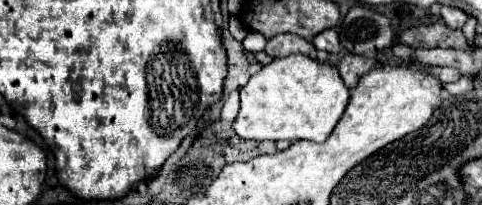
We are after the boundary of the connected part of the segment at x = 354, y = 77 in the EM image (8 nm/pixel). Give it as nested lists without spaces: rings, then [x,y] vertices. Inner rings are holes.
[[[344,55],[336,63],[338,73],[340,73],[344,85],[348,85],[348,89],[354,89],[356,83],[358,83],[358,79],[362,75],[366,75],[374,65],[376,65],[376,59],[360,57],[360,55]]]

